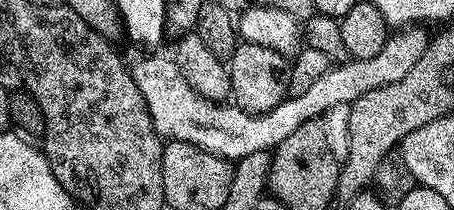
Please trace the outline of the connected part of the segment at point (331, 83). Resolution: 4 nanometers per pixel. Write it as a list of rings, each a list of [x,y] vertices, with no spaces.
[[[414,24],[409,28],[402,28],[391,33],[387,37],[384,48],[380,48],[380,52],[376,52],[376,56],[368,56],[368,60],[350,58],[345,62],[331,65],[330,70],[324,72],[324,76],[315,80],[305,92],[290,94],[280,104],[276,104],[276,108],[263,114],[249,114],[247,110],[242,110],[233,104],[219,104],[200,96],[186,83],[180,68],[170,56],[142,58],[135,66],[132,66],[132,73],[136,80],[136,88],[140,88],[144,100],[148,104],[148,112],[152,116],[152,124],[156,128],[159,138],[171,142],[196,144],[200,148],[218,154],[227,160],[237,160],[244,156],[252,156],[252,152],[273,151],[275,146],[288,140],[288,136],[292,136],[292,132],[296,132],[296,128],[300,128],[300,124],[321,119],[328,112],[328,108],[336,108],[336,104],[350,104],[360,96],[364,96],[364,92],[372,92],[372,88],[384,88],[384,84],[392,84],[396,80],[400,80],[400,76],[408,76],[412,64],[416,64],[427,50],[430,34],[423,28],[423,25]]]

